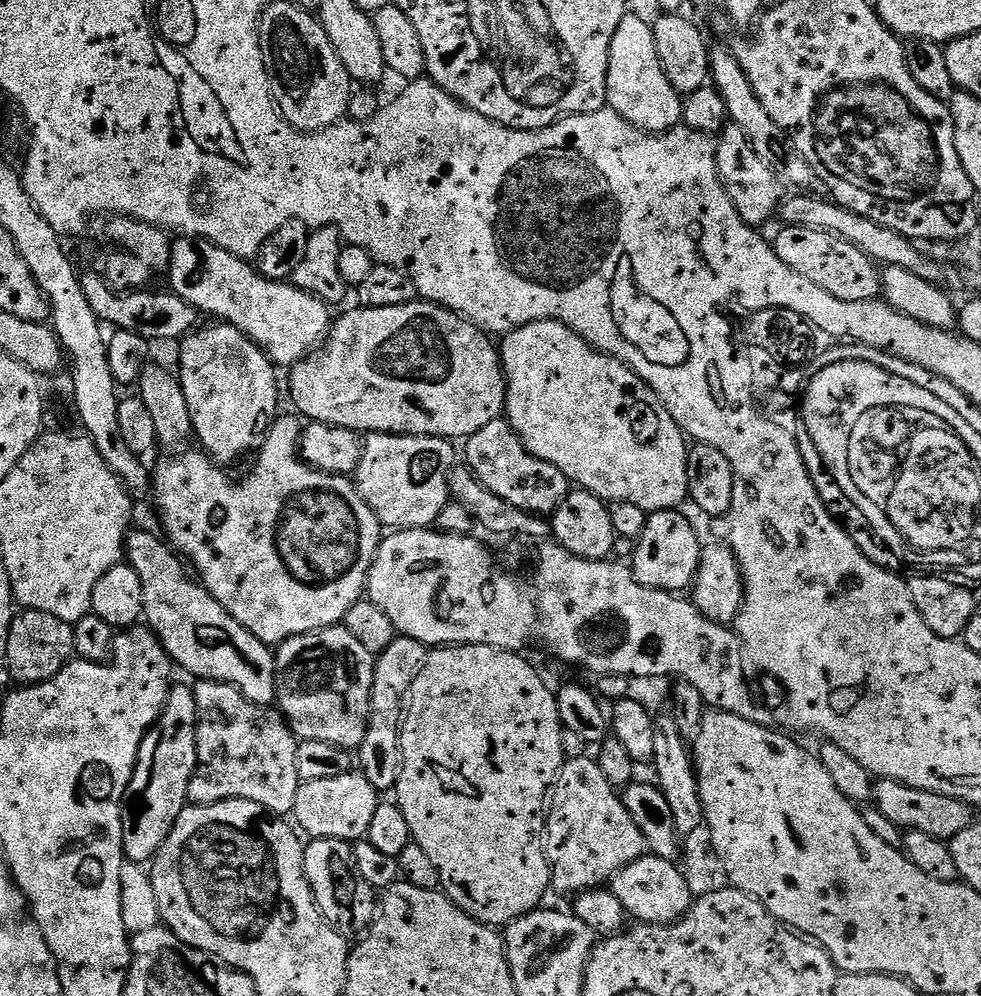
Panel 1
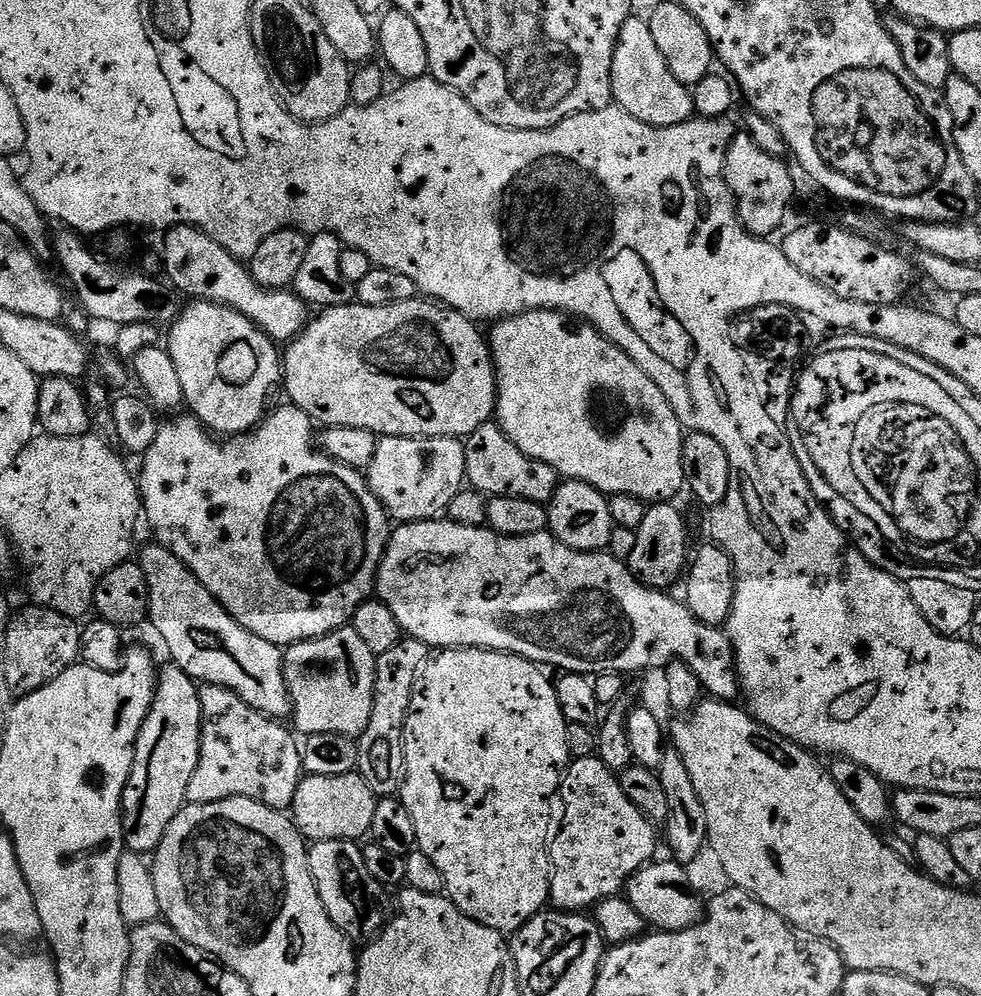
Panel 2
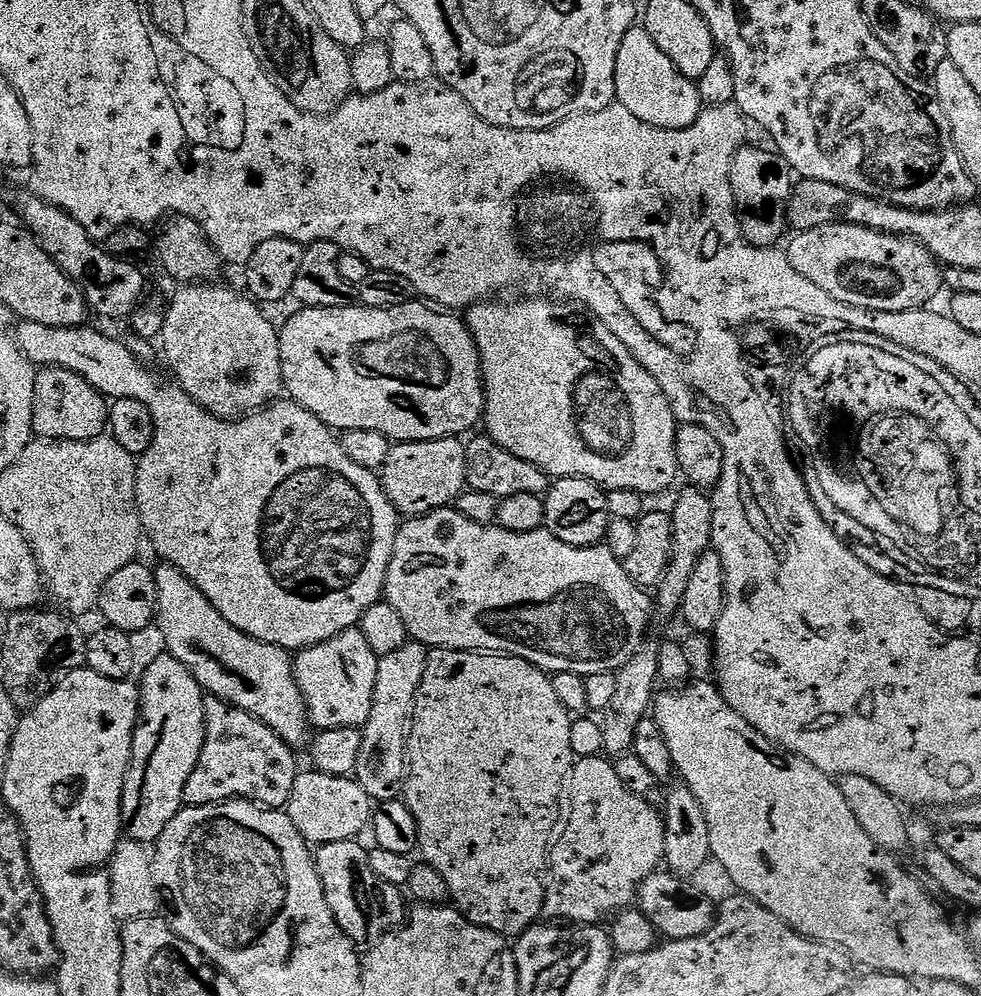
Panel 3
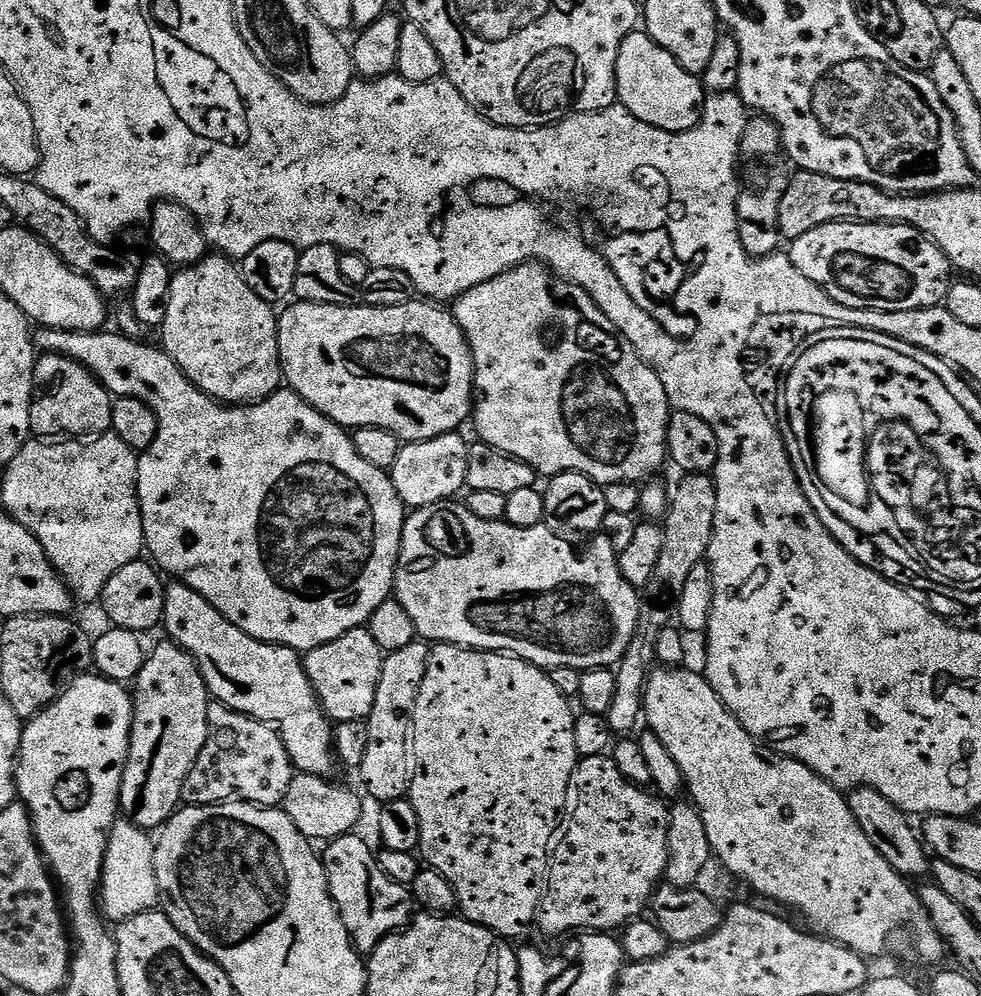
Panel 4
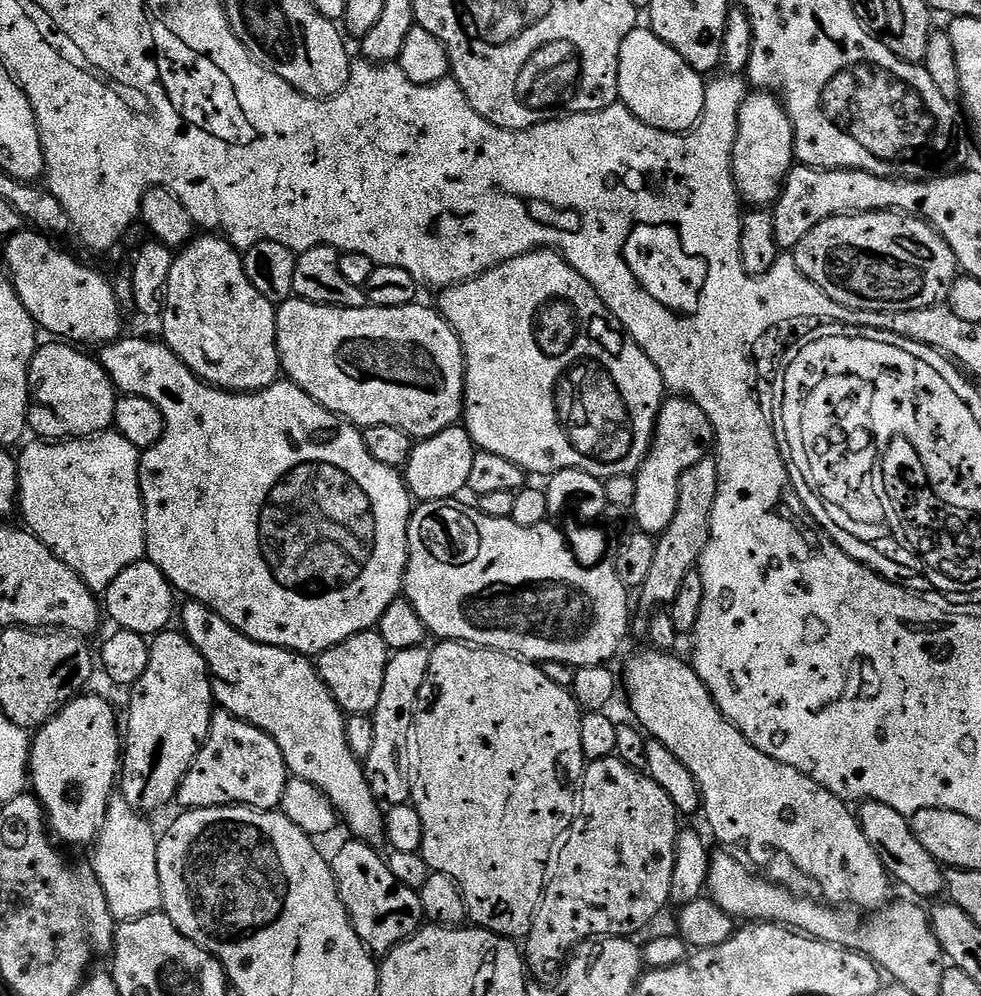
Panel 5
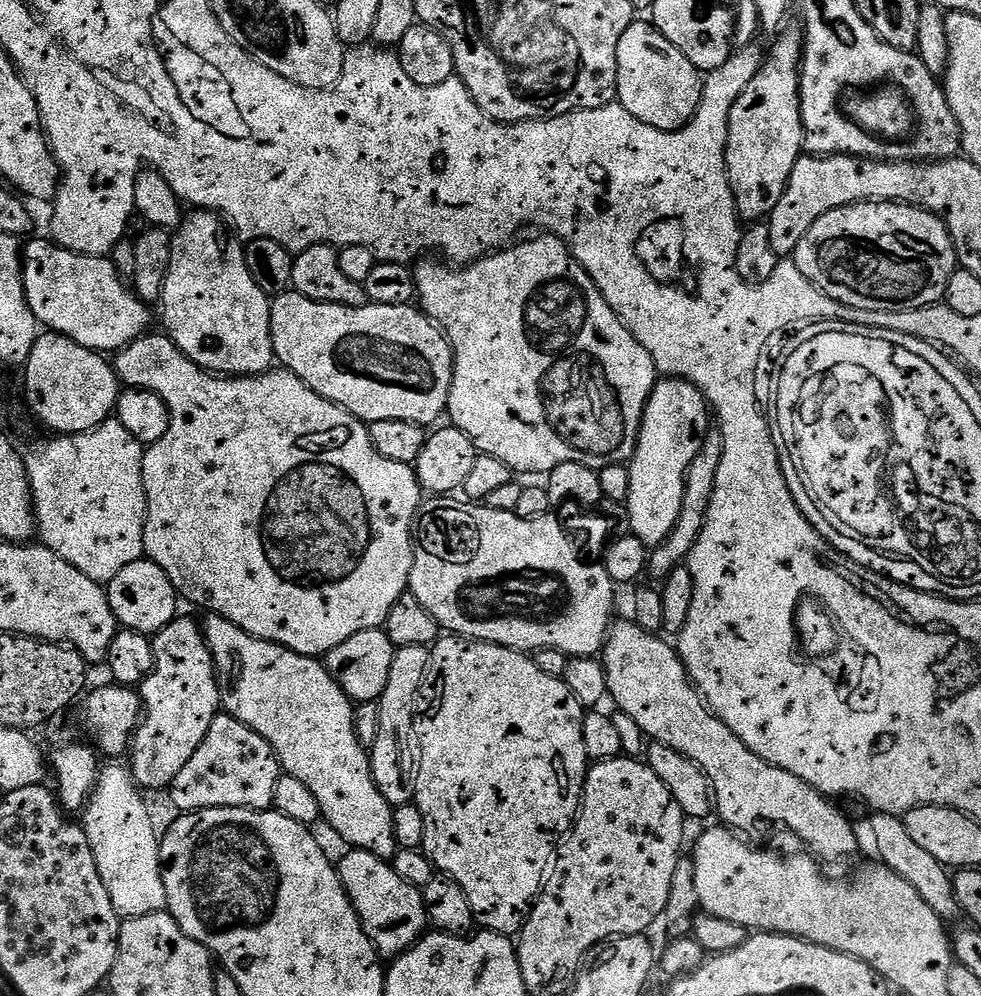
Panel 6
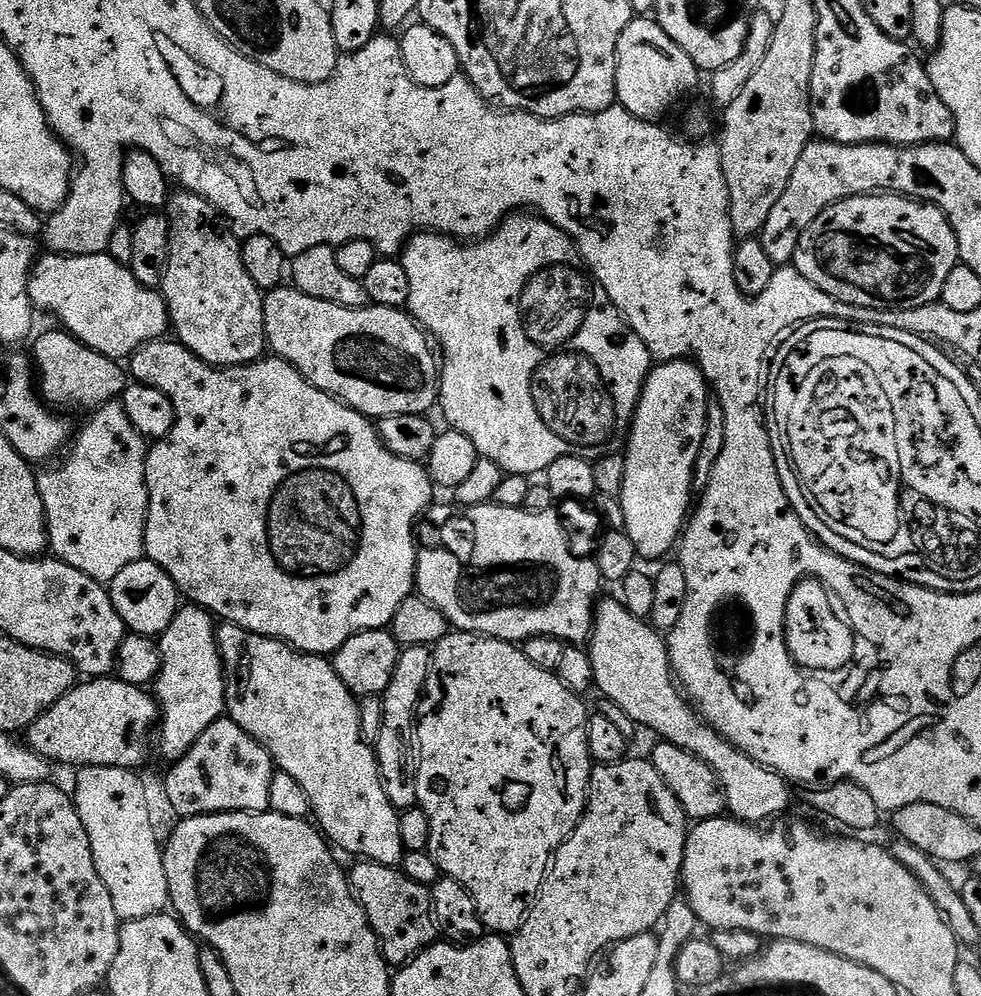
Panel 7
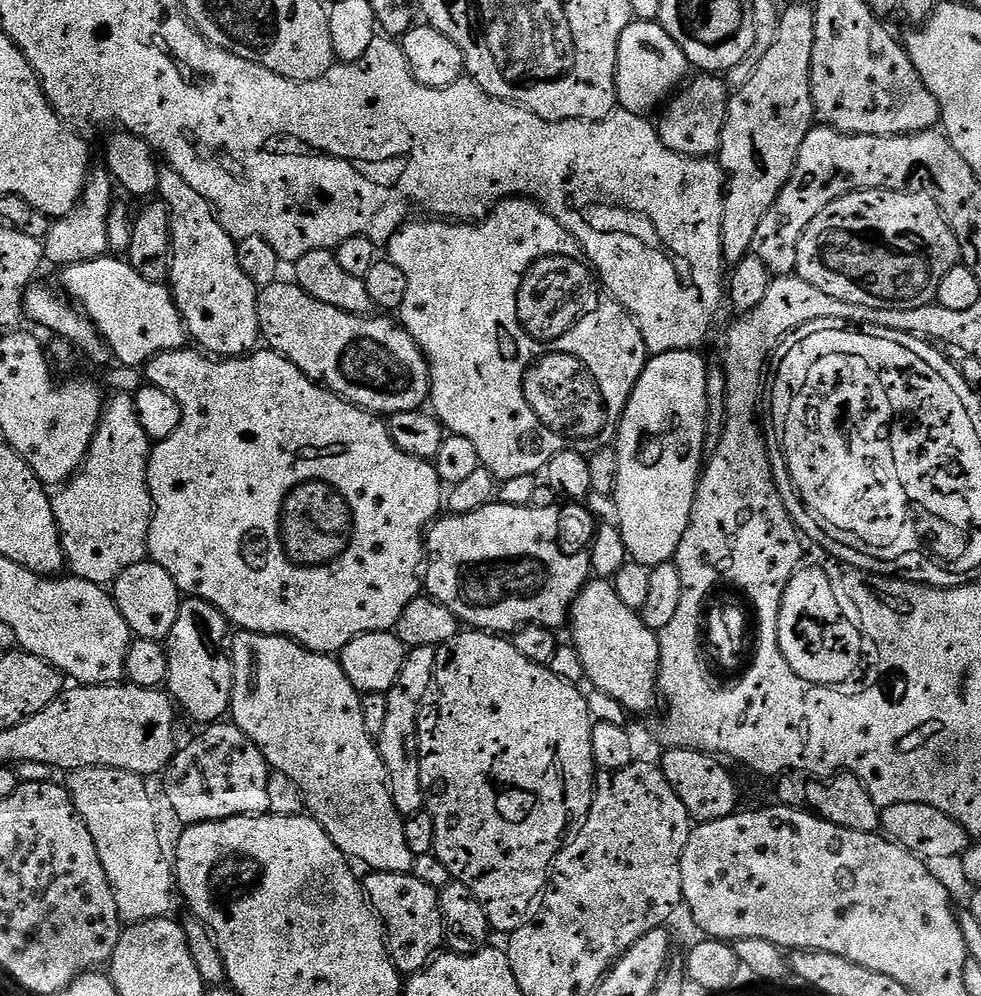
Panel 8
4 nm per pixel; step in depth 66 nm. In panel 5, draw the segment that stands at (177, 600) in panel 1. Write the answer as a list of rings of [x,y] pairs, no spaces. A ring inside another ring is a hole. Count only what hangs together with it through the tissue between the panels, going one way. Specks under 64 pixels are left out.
[[[188,602],[185,605],[185,608],[183,605],[179,609],[178,624],[180,620],[179,627],[184,635],[190,638],[202,658],[206,658],[215,703],[223,711],[270,734],[274,742],[278,742],[278,750],[282,750],[282,758],[289,773],[295,779],[310,782],[310,786],[318,786],[318,790],[322,790],[322,794],[326,794],[326,798],[330,798],[330,802],[336,805],[343,827],[345,824],[355,839],[365,842],[383,841],[384,812],[381,801],[376,799],[366,782],[362,761],[350,750],[350,742],[346,742],[346,713],[338,706],[334,694],[330,694],[328,687],[320,681],[317,665],[299,652],[254,642],[246,633],[230,626],[230,622],[226,622],[217,612],[210,611],[205,604]]]

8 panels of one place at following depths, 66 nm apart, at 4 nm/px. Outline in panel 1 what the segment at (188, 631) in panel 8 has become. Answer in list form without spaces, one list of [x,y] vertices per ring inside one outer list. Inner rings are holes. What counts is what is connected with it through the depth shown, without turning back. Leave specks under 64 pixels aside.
[[[177,683],[168,691],[166,706],[156,719],[156,725],[144,736],[138,750],[136,768],[132,772],[132,781],[124,795],[122,805],[122,846],[125,861],[147,865],[166,842],[170,830],[178,822],[189,803],[188,787],[196,769],[196,693],[191,687]]]

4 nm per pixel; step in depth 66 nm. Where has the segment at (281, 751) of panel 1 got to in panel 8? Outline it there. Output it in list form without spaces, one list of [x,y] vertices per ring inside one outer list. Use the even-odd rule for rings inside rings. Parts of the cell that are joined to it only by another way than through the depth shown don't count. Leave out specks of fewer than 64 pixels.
[[[213,722],[201,732],[204,733],[177,751],[162,773],[164,796],[181,825],[267,813],[270,797],[266,782],[270,769],[262,750],[231,722]]]

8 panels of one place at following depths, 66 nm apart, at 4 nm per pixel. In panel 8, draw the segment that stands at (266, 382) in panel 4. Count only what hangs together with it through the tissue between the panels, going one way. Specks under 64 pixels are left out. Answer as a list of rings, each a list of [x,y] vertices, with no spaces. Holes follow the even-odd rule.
[[[161,167],[156,192],[168,208],[168,235],[172,242],[170,287],[184,325],[188,327],[189,337],[193,341],[197,340],[195,343],[203,351],[217,358],[247,356],[262,340],[256,301],[258,289],[254,282],[250,282],[250,278],[246,278],[246,270],[238,266],[237,241],[222,226],[212,203],[202,198],[202,194],[198,194],[198,190],[194,190],[194,186],[190,186],[190,182],[186,182],[186,178],[178,174],[178,170]]]

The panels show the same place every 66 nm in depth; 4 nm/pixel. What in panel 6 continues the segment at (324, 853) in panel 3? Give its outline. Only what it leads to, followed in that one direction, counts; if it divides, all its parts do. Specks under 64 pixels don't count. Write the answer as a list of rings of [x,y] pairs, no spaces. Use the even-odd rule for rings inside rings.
[[[359,850],[345,853],[338,860],[340,881],[362,922],[362,930],[381,957],[395,958],[402,955],[407,948],[414,947],[430,928],[423,891],[398,878],[387,860]]]

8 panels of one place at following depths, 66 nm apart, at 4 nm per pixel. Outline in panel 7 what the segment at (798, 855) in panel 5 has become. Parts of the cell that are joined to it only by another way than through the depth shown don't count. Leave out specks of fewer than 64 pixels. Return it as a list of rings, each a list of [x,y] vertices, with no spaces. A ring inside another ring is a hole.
[[[601,599],[596,608],[596,619],[592,621],[592,634],[587,641],[586,651],[590,662],[594,662],[595,687],[598,692],[600,688],[601,697],[614,702],[614,706],[626,710],[626,714],[641,729],[649,728],[650,731],[657,732],[660,735],[657,737],[663,743],[678,746],[694,754],[702,762],[706,762],[706,766],[714,770],[720,788],[724,792],[727,811],[735,819],[745,822],[764,822],[760,820],[768,820],[771,816],[787,810],[788,803],[792,800],[792,792],[788,789],[789,781],[771,768],[763,768],[758,762],[754,762],[754,758],[742,754],[740,748],[735,748],[730,741],[722,738],[720,732],[714,731],[705,723],[703,717],[697,714],[672,675],[672,663],[668,657],[665,637],[657,632],[648,620],[630,614],[630,610],[626,610],[626,606],[619,599]]]

